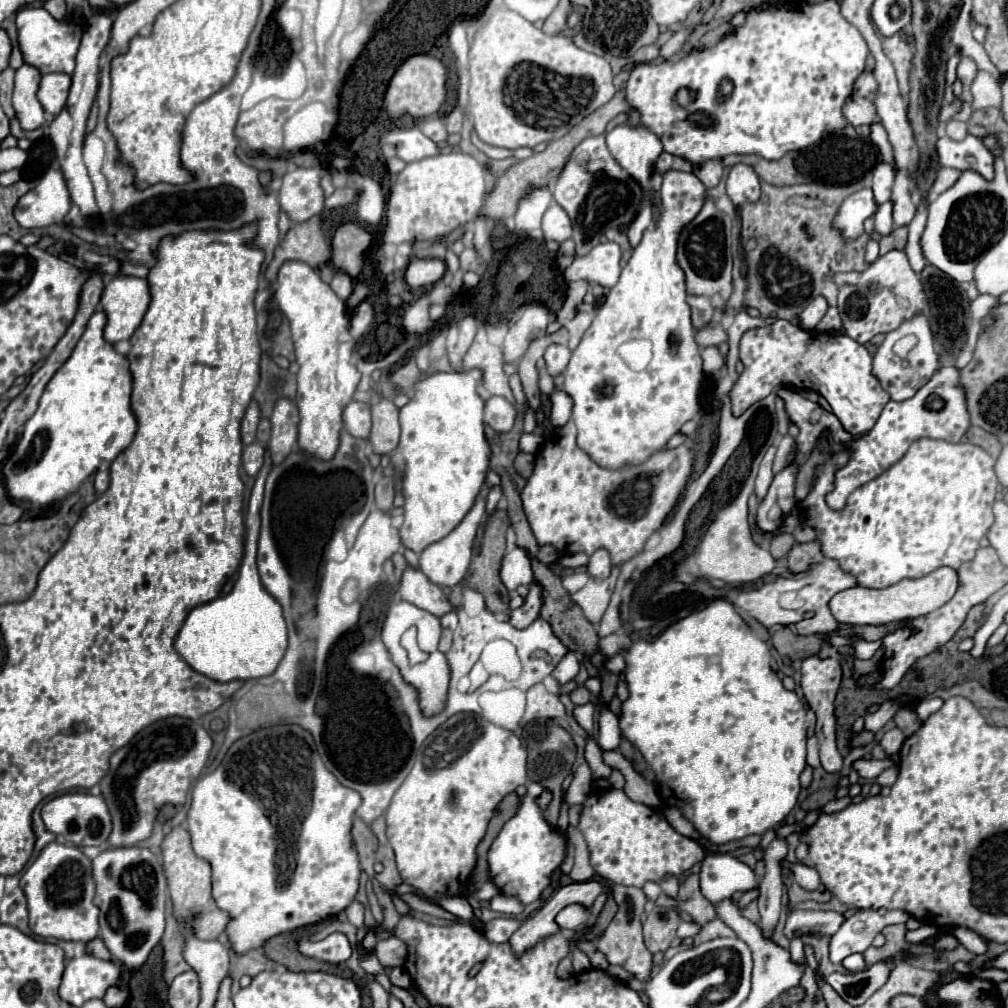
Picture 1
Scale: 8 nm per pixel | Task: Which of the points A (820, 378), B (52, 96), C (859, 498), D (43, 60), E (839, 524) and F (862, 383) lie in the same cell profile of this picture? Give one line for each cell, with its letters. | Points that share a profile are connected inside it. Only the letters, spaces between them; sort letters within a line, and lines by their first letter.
A F
B
C E
D

